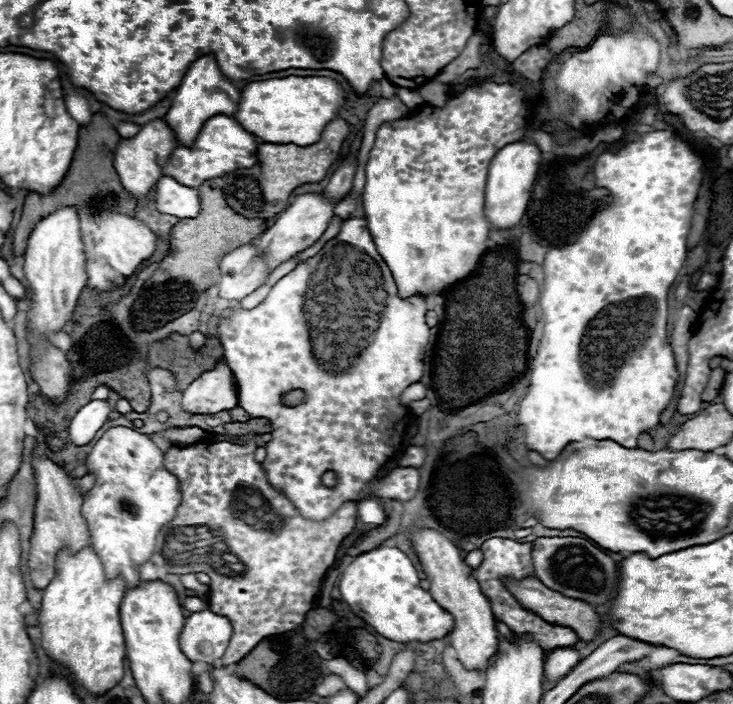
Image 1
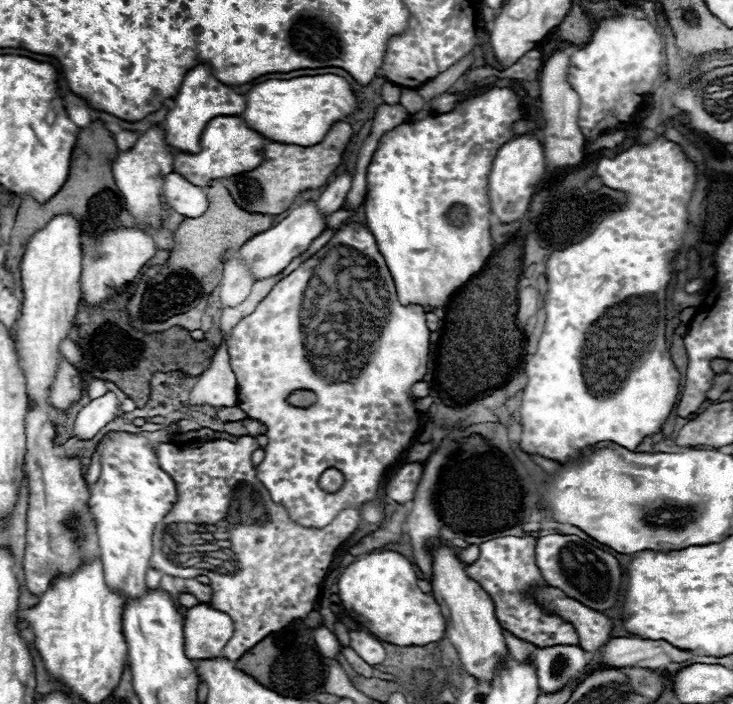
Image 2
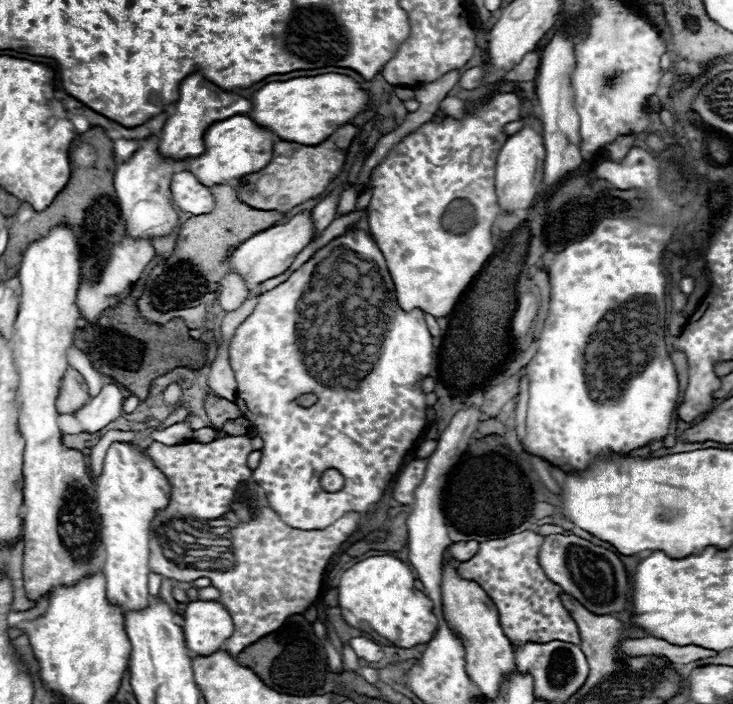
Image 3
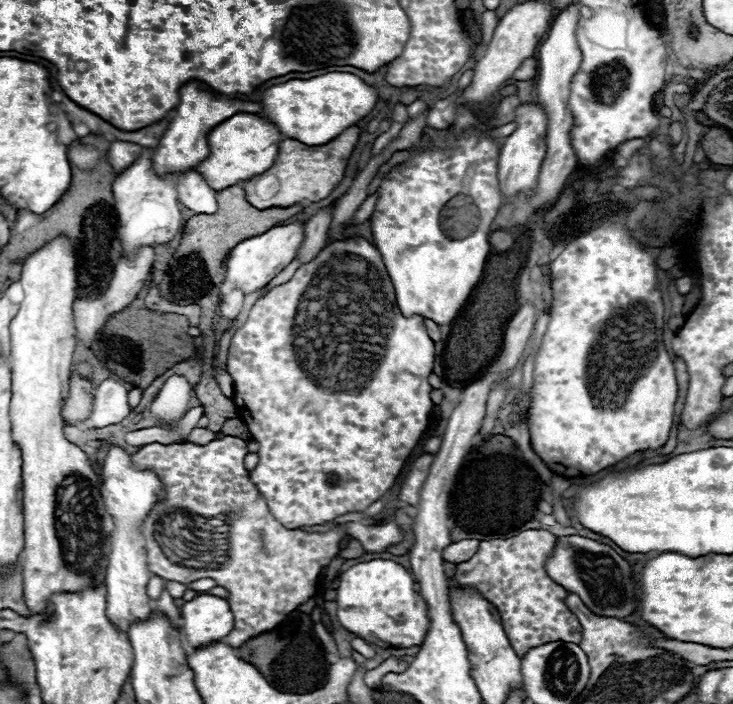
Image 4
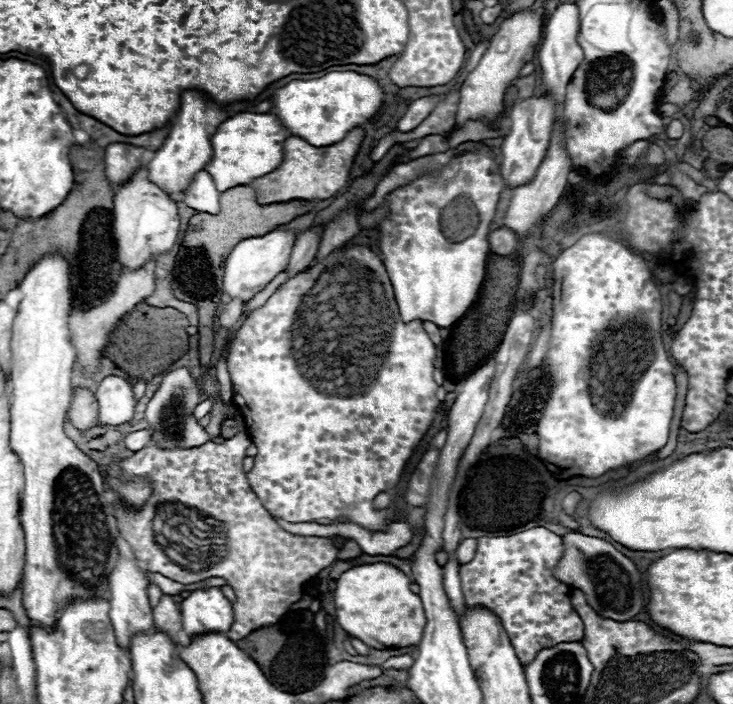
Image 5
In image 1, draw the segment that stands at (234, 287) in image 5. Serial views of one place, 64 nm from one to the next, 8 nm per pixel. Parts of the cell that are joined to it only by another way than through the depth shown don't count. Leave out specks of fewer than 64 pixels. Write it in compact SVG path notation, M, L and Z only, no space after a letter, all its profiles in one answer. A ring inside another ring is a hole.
M306 192L306 194L300 194L292 200L292 204L278 214L278 220L266 230L262 232L258 238L254 238L256 246L264 246L266 252L268 252L268 266L272 266L272 270L282 264L284 260L288 260L290 256L310 248L322 234L324 230L328 228L332 216L334 216L334 206L336 202L330 202L326 198L326 192ZM286 216L286 218L284 218Z

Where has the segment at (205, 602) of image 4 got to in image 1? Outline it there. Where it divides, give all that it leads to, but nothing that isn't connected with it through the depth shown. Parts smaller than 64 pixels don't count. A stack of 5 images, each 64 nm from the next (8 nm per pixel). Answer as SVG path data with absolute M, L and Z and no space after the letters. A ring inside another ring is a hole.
M210 610L192 612L180 634L180 648L192 662L214 664L228 648L232 624Z

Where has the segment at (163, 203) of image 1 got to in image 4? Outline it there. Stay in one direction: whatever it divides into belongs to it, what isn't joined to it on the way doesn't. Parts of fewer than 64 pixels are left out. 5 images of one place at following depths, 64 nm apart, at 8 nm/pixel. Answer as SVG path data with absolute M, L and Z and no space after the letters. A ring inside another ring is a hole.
M184 172L176 180L178 202L196 214L214 214L218 210L216 192L204 182L198 172Z

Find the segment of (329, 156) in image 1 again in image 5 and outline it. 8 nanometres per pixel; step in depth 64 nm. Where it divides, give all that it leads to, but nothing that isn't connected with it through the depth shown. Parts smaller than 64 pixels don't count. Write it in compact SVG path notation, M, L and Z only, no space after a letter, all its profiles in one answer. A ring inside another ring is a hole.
M354 128L350 130L344 140L330 144L330 146L310 146L302 138L290 136L284 140L284 158L282 164L268 172L262 178L256 178L248 186L256 192L258 204L276 204L276 202L290 202L290 200L326 200L334 196L348 180L354 156L362 144L364 130Z

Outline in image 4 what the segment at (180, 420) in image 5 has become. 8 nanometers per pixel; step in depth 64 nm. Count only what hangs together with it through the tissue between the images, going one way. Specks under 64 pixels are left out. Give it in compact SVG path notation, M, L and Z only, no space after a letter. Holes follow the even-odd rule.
M170 376L162 390L158 392L156 400L150 406L150 412L160 420L160 426L164 424L176 424L192 398L192 388L182 376ZM194 428L192 434L186 440L182 440L182 442L190 442L190 444L204 446L204 444L208 444L212 440L216 440L216 432L210 432L208 428Z

